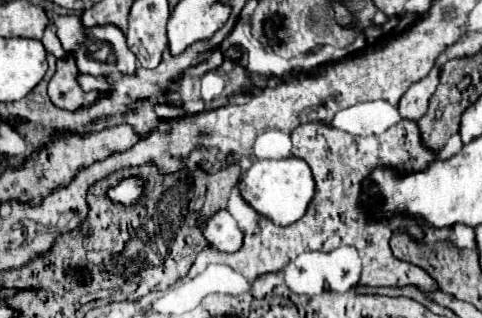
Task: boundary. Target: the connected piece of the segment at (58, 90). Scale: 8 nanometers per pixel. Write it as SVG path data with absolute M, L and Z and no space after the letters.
M70 55L68 61L58 61L56 75L48 85L48 95L56 107L74 111L82 105L92 105L100 97L98 91L90 91L90 93L82 91L80 85L76 83L76 77L78 77L78 67Z

